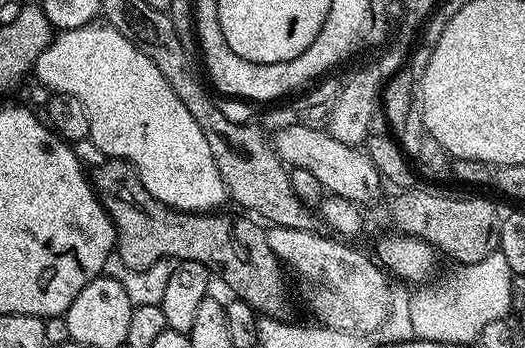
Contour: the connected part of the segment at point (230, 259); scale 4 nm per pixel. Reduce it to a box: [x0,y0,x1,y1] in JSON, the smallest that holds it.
[92,159,288,318]

